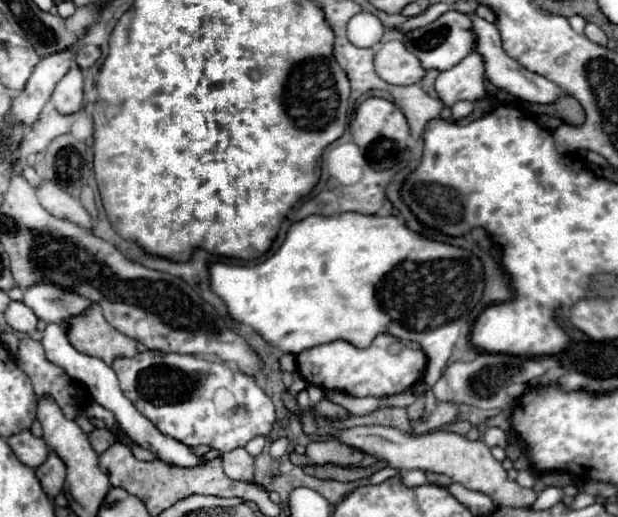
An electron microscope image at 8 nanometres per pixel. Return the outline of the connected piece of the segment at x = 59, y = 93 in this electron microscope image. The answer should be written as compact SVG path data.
M71 66L71 70L61 78L61 82L55 86L55 92L51 96L51 104L61 114L73 114L81 110L83 104L83 74L79 66Z

